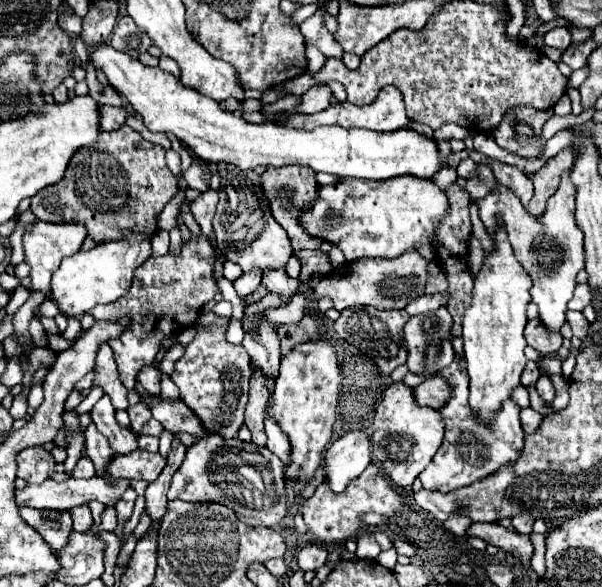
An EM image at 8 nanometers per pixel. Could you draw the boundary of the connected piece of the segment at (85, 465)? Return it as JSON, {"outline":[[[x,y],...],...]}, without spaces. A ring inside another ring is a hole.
{"outline":[[[83,457],[77,461],[75,465],[75,471],[73,471],[73,478],[91,479],[95,477],[95,467],[91,463],[89,457]]]}

